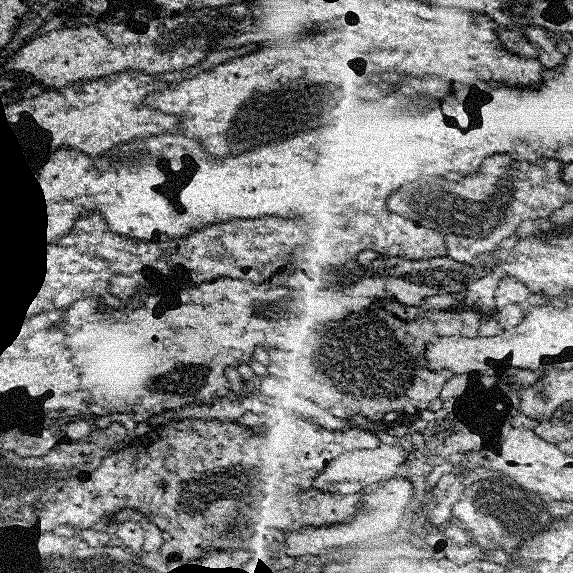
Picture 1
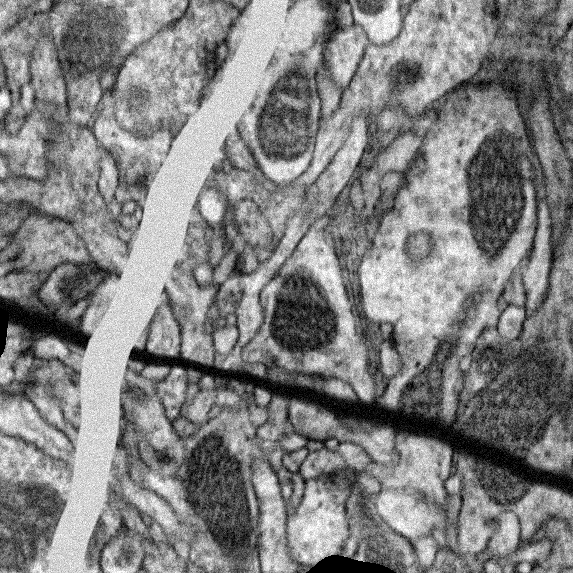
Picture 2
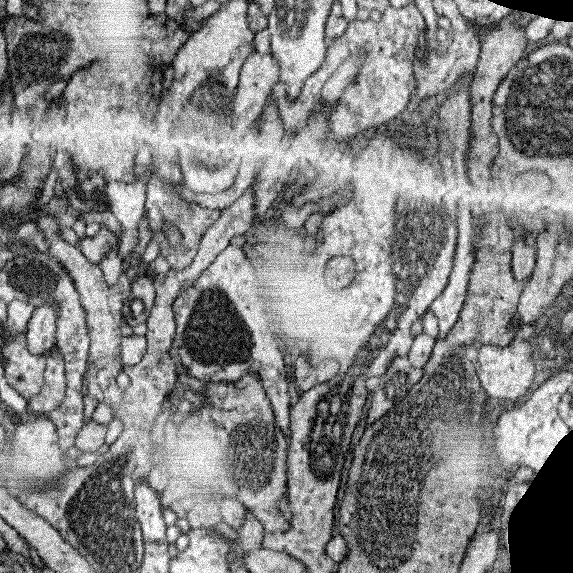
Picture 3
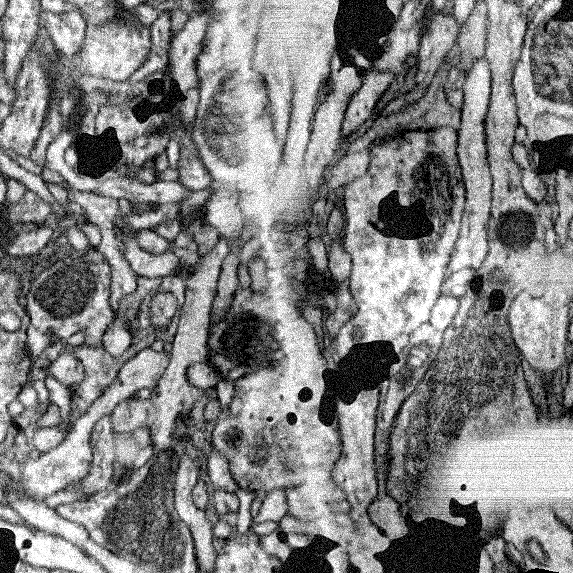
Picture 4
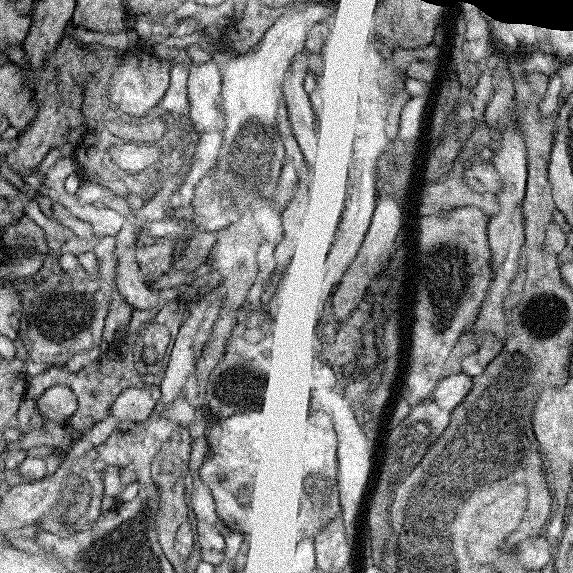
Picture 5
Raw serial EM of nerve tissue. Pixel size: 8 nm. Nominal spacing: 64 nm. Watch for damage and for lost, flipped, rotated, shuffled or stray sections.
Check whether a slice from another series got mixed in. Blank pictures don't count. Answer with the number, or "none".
1

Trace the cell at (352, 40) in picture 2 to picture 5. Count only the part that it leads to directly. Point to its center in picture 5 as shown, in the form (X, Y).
(287, 182)

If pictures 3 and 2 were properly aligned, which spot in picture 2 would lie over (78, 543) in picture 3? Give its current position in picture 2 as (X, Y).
(189, 511)

